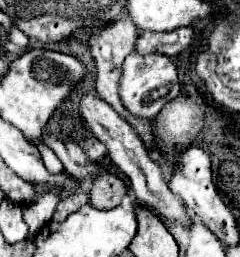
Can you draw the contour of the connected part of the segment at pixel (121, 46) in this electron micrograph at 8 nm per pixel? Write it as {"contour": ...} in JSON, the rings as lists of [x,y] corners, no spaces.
{"contour":[[[120,17],[116,23],[108,25],[106,29],[102,29],[96,37],[90,39],[90,49],[92,49],[92,57],[96,59],[96,73],[94,73],[94,85],[96,85],[96,91],[98,95],[110,103],[118,115],[122,115],[134,129],[136,133],[140,135],[140,139],[144,141],[144,145],[150,149],[150,151],[156,151],[156,141],[154,141],[154,133],[152,133],[152,119],[140,119],[140,117],[134,117],[122,103],[120,99],[120,77],[122,77],[122,63],[124,59],[134,51],[136,47],[136,39],[138,39],[138,31],[136,31],[136,25],[128,19],[128,17]]]}

